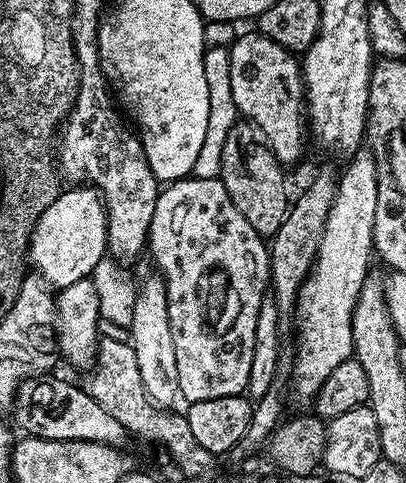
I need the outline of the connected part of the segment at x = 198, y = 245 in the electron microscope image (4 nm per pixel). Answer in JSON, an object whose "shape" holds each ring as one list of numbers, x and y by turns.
{"shape":[[189,176,182,181,170,182,160,192,157,203,153,207,153,219,149,234,149,253,160,265,161,276,167,282,167,303,169,305,169,323,173,331,173,351,177,351,177,379,179,380,179,392,184,402,204,401,205,399,221,399,222,397,240,396,247,388,249,379,249,363,253,363,253,347,257,335,257,315,261,303,265,300,263,293,269,289,269,249,264,238,260,237,253,227,249,227,249,219,237,211,233,199,229,199,229,191,225,191,223,182,218,177]]}

